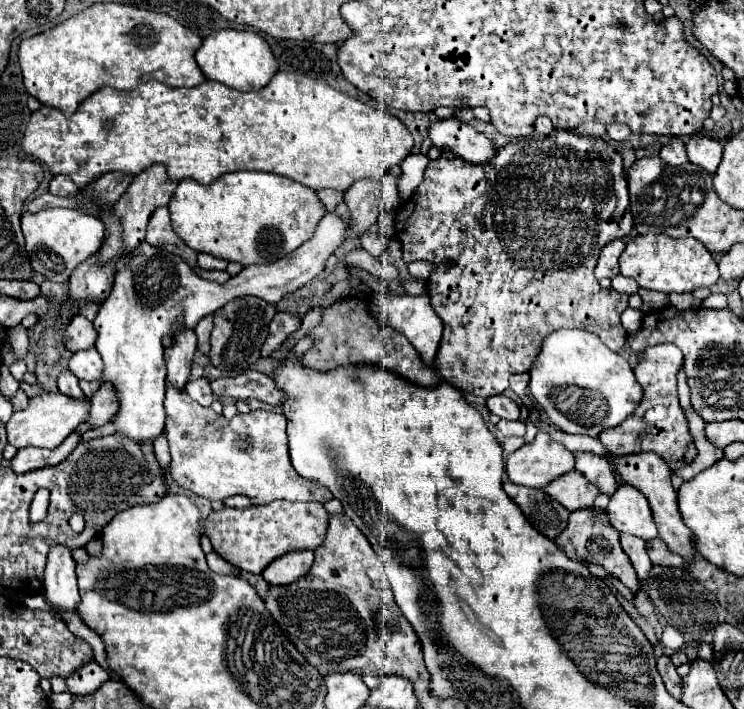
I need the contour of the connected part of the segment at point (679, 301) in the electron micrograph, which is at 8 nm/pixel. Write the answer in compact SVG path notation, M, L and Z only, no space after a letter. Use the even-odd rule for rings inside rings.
M672 293L668 295L671 305L680 311L688 309L697 309L701 305L701 300L695 299L691 293Z

